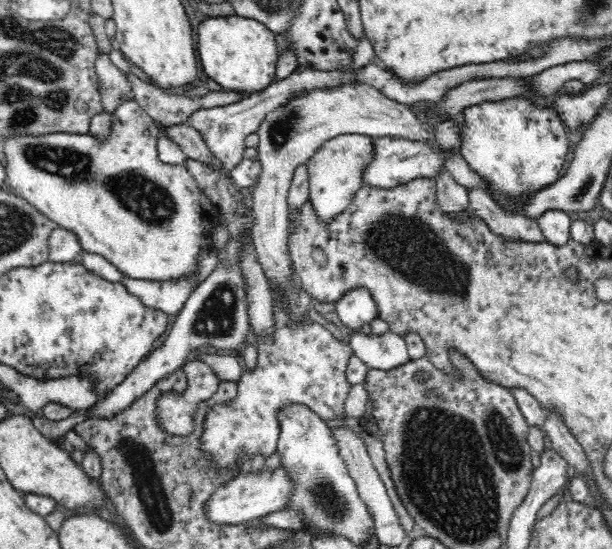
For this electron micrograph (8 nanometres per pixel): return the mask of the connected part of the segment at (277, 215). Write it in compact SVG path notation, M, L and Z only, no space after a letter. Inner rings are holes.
M346 84L334 88L333 90L314 90L306 92L303 96L296 96L286 102L281 108L271 111L266 119L260 124L259 153L260 176L257 178L255 189L252 193L254 204L252 205L252 234L254 245L256 245L257 258L262 264L263 272L275 285L286 287L288 277L290 277L290 256L289 253L289 234L287 219L287 199L291 187L294 171L299 165L305 165L317 149L328 139L334 139L338 135L358 133L370 137L382 137L386 135L402 137L418 142L428 142L435 147L435 137L433 129L428 124L423 123L410 108L404 104L386 98L378 90L374 90L368 84Z

